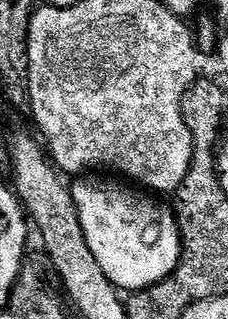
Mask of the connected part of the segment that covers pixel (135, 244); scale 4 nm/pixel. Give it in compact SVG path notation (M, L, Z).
M97 178L74 179L71 187L79 210L79 222L83 226L87 246L91 246L91 254L95 254L95 262L99 262L103 274L107 274L118 290L129 294L143 292L162 283L176 271L183 253L178 213L170 205L169 209L167 205L160 204L157 201L160 199L120 179L93 179Z

